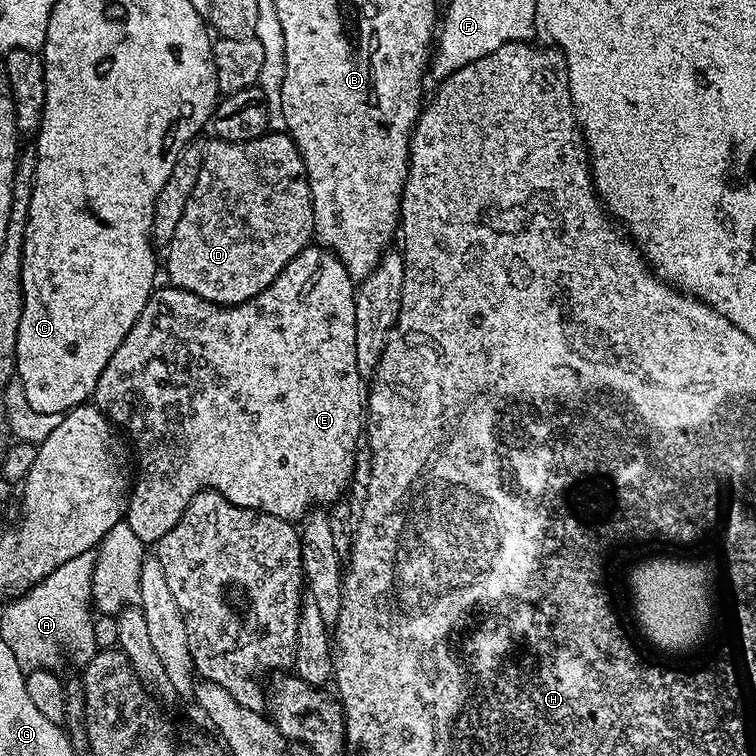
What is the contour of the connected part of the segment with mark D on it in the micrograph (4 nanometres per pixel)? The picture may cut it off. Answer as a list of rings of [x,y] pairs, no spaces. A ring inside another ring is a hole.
[[[269,131],[246,142],[209,140],[209,144],[203,145],[198,183],[190,194],[190,202],[186,202],[186,210],[182,210],[174,238],[166,246],[167,283],[211,304],[231,306],[262,294],[284,267],[313,243],[314,206],[302,154],[287,132]]]

